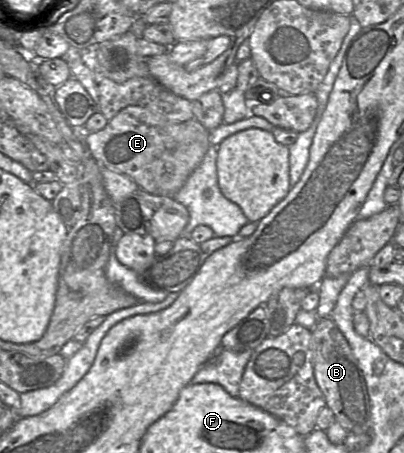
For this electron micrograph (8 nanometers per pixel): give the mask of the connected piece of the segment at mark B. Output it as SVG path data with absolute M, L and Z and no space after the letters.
M330 317L319 319L310 331L315 380L324 395L326 406L333 411L334 420L349 434L370 436L370 400L366 382L348 341Z

